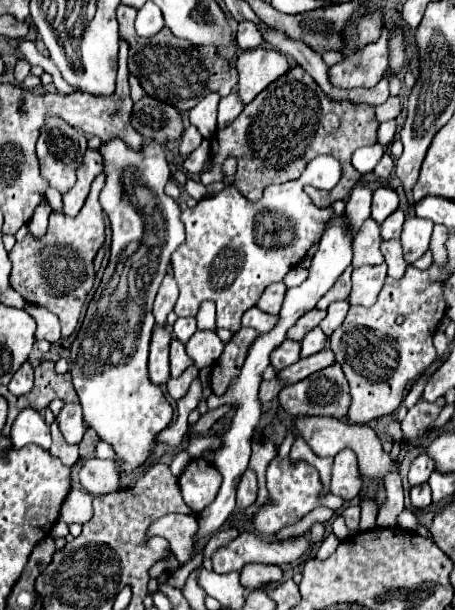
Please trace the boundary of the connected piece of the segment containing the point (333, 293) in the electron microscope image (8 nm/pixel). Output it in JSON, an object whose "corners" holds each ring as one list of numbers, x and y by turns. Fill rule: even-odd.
{"corners":[[347,268,341,274,341,278,333,284,333,288,317,302,317,308,319,310,327,310,329,304,339,302,339,300,347,300,349,298,349,292,351,292,351,268]]}

